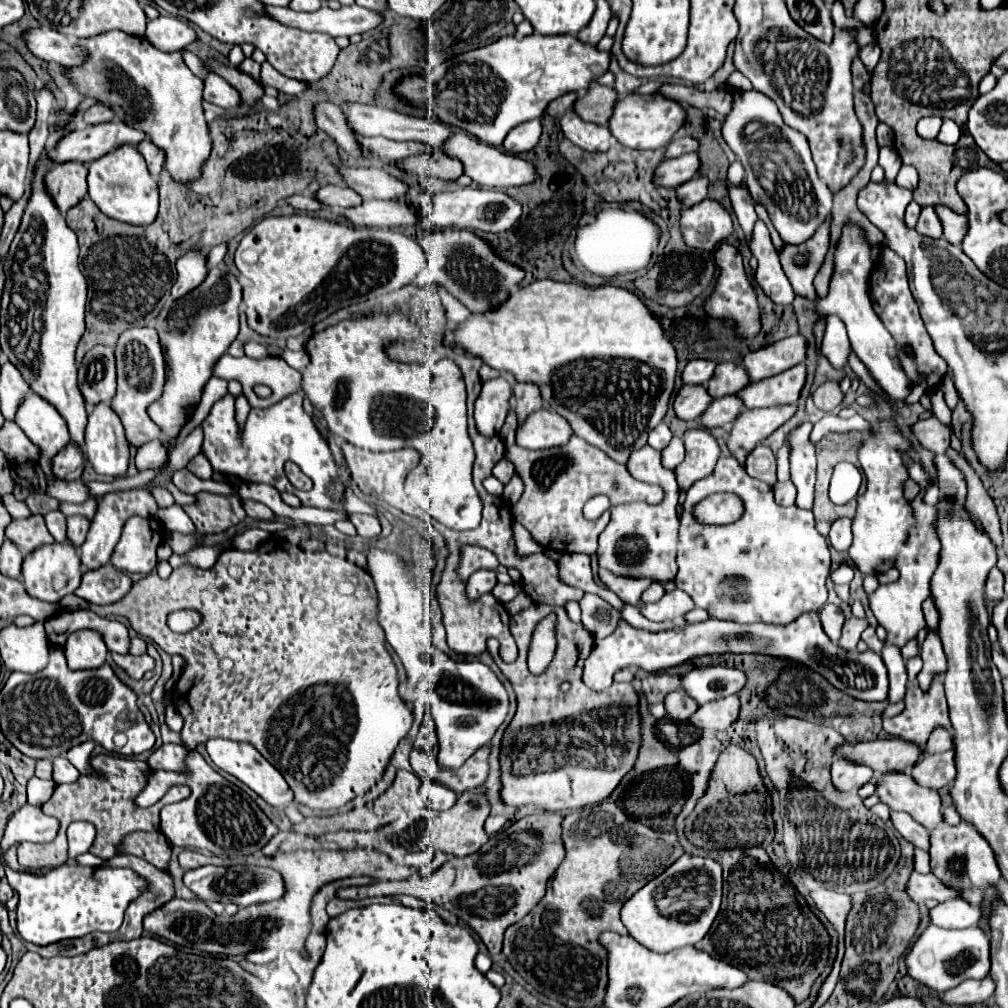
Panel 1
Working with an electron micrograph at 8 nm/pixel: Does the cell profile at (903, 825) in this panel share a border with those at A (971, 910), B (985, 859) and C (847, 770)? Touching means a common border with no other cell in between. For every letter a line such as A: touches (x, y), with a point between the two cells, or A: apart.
A: apart
B: touches (929, 841)
C: apart

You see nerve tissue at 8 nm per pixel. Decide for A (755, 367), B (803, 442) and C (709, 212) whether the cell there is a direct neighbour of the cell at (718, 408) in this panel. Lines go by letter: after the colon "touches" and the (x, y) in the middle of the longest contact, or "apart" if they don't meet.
A: apart
B: apart
C: apart

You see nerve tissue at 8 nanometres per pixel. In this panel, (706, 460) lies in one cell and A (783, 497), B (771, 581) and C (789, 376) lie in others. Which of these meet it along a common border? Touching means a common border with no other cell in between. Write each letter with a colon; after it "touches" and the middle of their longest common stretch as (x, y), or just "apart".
A: apart
B: touches (705, 475)
C: apart

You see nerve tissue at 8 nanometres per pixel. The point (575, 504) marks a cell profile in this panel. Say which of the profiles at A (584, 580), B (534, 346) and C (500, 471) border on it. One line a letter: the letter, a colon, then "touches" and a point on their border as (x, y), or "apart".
A: touches (576, 552)
B: touches (599, 448)
C: touches (512, 463)

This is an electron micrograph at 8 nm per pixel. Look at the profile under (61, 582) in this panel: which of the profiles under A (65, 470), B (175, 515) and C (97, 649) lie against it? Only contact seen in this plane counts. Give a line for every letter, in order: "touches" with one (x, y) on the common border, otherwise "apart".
A: apart
B: apart
C: apart

